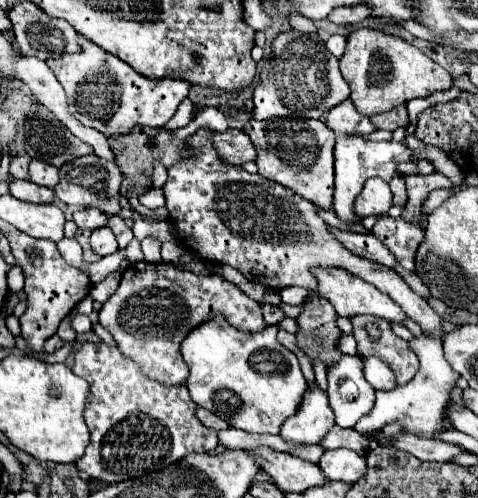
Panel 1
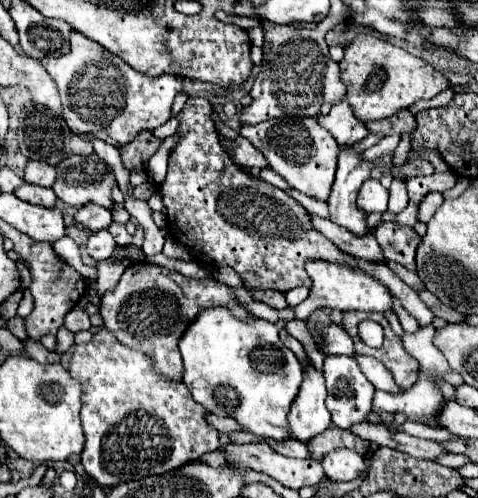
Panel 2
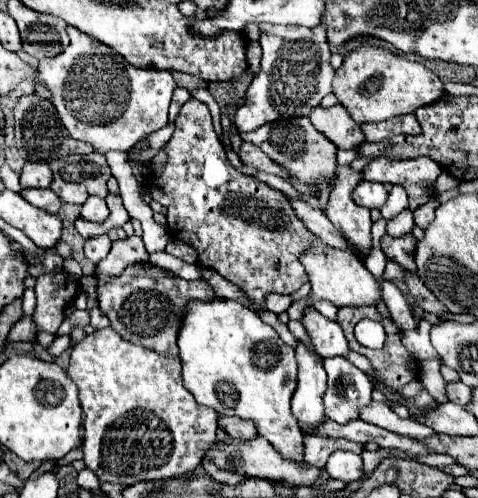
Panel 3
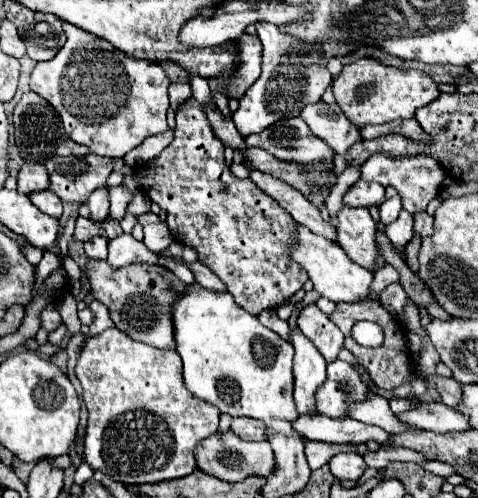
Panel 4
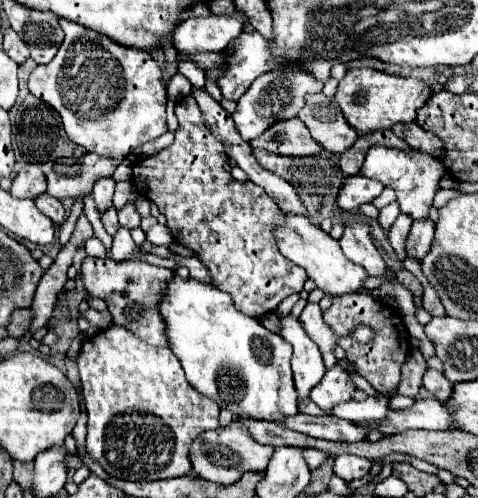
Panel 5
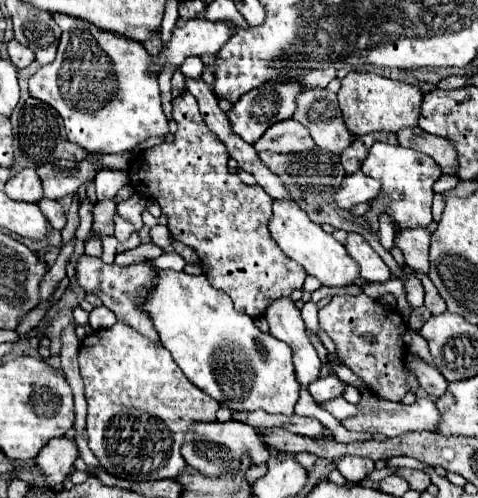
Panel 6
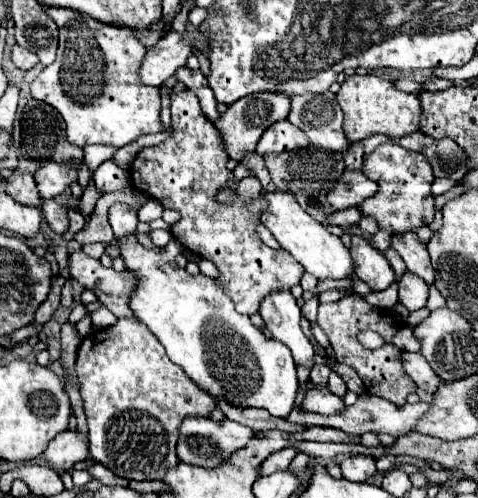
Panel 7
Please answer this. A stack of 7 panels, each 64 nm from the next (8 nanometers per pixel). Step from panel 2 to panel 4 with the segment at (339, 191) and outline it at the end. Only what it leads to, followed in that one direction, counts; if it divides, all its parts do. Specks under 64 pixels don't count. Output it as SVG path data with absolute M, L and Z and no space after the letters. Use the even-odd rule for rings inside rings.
M342 206L336 214L336 230L338 230L338 244L342 250L364 268L372 270L376 260L376 222L372 220L368 208L352 208Z

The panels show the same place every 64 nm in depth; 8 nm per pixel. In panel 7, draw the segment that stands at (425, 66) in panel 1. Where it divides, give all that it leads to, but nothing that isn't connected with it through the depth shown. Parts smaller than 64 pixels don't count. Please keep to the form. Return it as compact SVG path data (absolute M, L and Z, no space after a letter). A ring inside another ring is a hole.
M376 74L348 76L338 92L338 104L344 112L344 132L350 142L358 142L374 134L386 134L390 138L410 134L418 130L418 120L422 112L418 94L402 92L390 80L384 80Z

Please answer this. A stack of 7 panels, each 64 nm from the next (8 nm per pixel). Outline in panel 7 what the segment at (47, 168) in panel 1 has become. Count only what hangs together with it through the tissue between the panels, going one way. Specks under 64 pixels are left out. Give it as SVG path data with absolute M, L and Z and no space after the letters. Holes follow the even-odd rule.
M28 172L16 174L14 180L10 178L6 184L6 194L10 194L16 202L26 204L26 206L40 206L42 204L42 196L36 188L36 180Z

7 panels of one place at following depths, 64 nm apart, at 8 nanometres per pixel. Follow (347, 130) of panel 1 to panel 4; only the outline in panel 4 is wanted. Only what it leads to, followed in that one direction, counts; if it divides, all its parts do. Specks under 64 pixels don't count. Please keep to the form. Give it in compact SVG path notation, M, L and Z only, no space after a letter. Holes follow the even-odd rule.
M322 100L318 104L306 106L300 116L312 128L312 132L322 138L334 152L344 154L362 140L360 130L344 116L340 106L328 106Z

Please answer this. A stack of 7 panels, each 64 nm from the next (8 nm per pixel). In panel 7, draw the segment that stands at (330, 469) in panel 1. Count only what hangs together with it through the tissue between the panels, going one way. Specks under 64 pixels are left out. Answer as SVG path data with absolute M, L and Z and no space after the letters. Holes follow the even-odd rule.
M348 456L340 462L342 476L350 482L366 482L376 474L376 460L370 456Z

